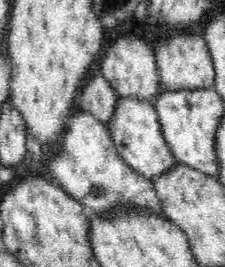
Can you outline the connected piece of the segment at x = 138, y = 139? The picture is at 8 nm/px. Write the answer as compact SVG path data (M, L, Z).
M120 95L118 105L114 109L114 119L110 119L105 125L110 130L110 136L118 154L134 171L146 179L158 179L162 173L172 169L172 165L176 167L178 161L162 134L162 126L160 126L152 99L137 99Z

